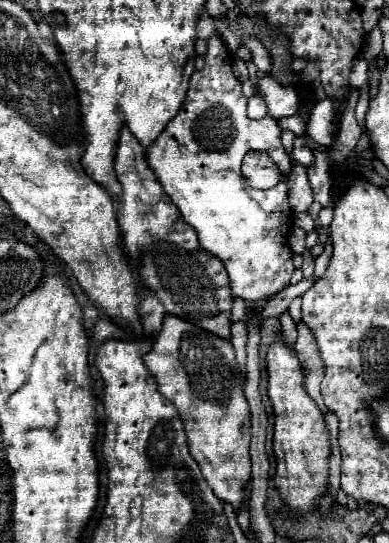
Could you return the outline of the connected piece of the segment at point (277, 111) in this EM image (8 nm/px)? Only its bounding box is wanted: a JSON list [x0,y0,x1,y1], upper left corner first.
[258,75,300,119]

